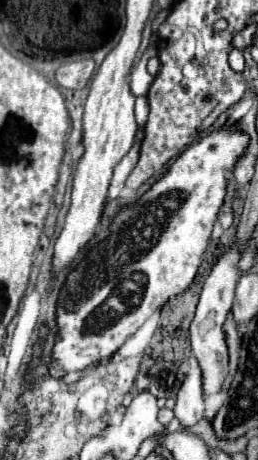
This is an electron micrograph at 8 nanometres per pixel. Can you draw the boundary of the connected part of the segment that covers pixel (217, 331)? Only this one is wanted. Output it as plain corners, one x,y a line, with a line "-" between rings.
233,242
229,246
229,250
219,256
219,260
215,262
213,270
209,272
209,276
203,282
203,290
197,302
197,310
195,310
195,318
191,322
191,346
193,346
193,354
199,360
201,372
203,372
203,390
205,396
217,394
221,390
221,384
227,376
227,344
225,344
225,334
223,334
223,322
231,310
233,298
235,298
235,286
239,280
239,264
241,260
241,252
239,252
239,244

